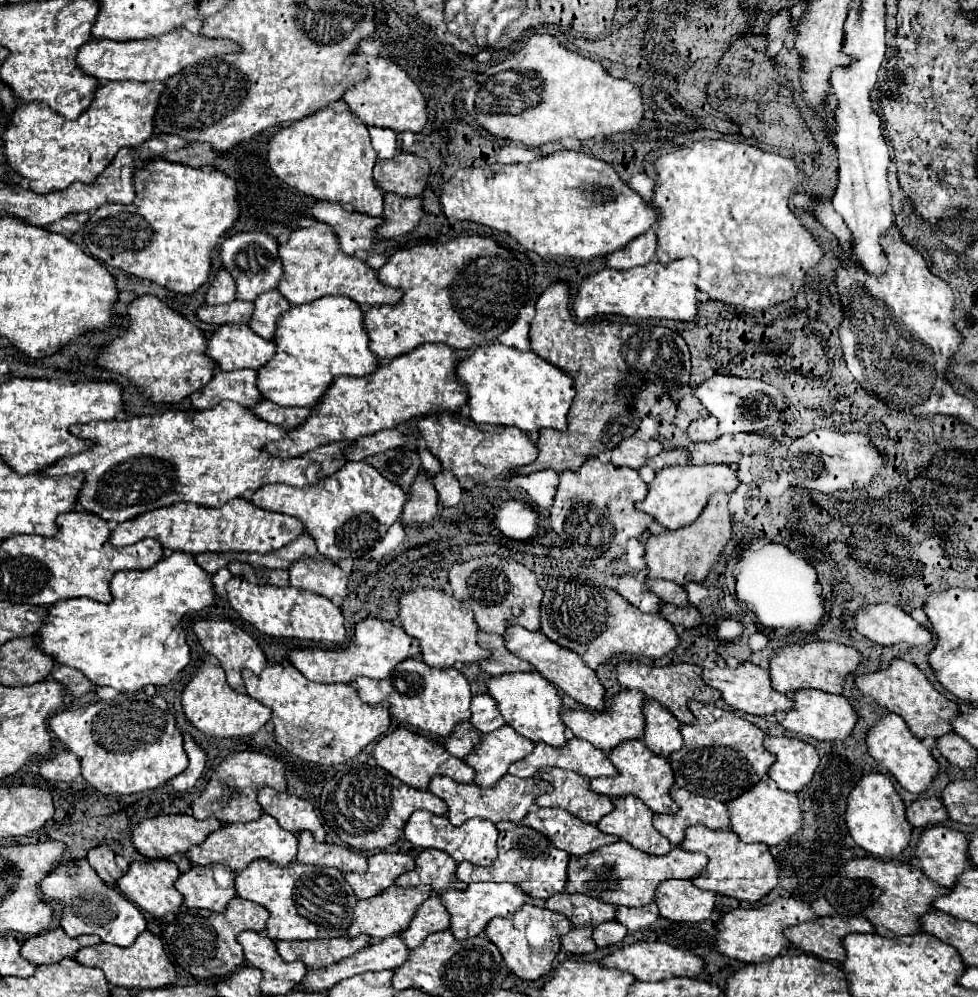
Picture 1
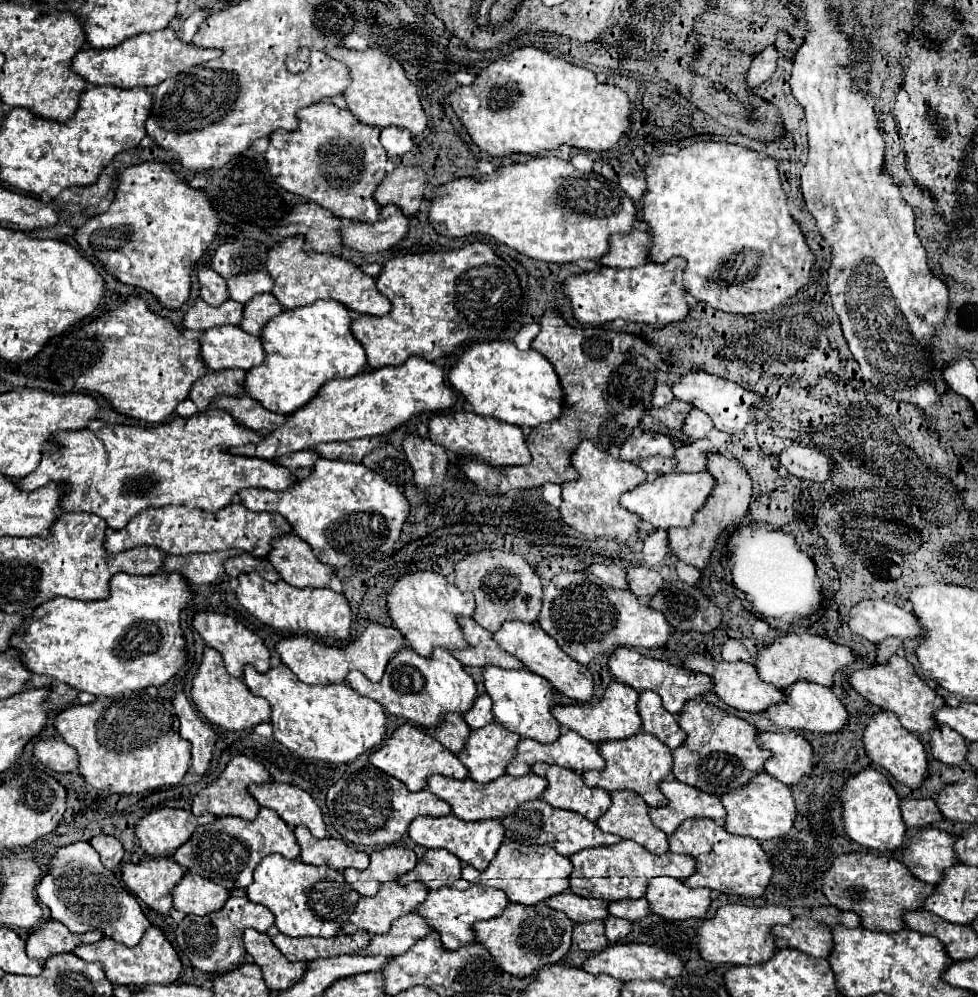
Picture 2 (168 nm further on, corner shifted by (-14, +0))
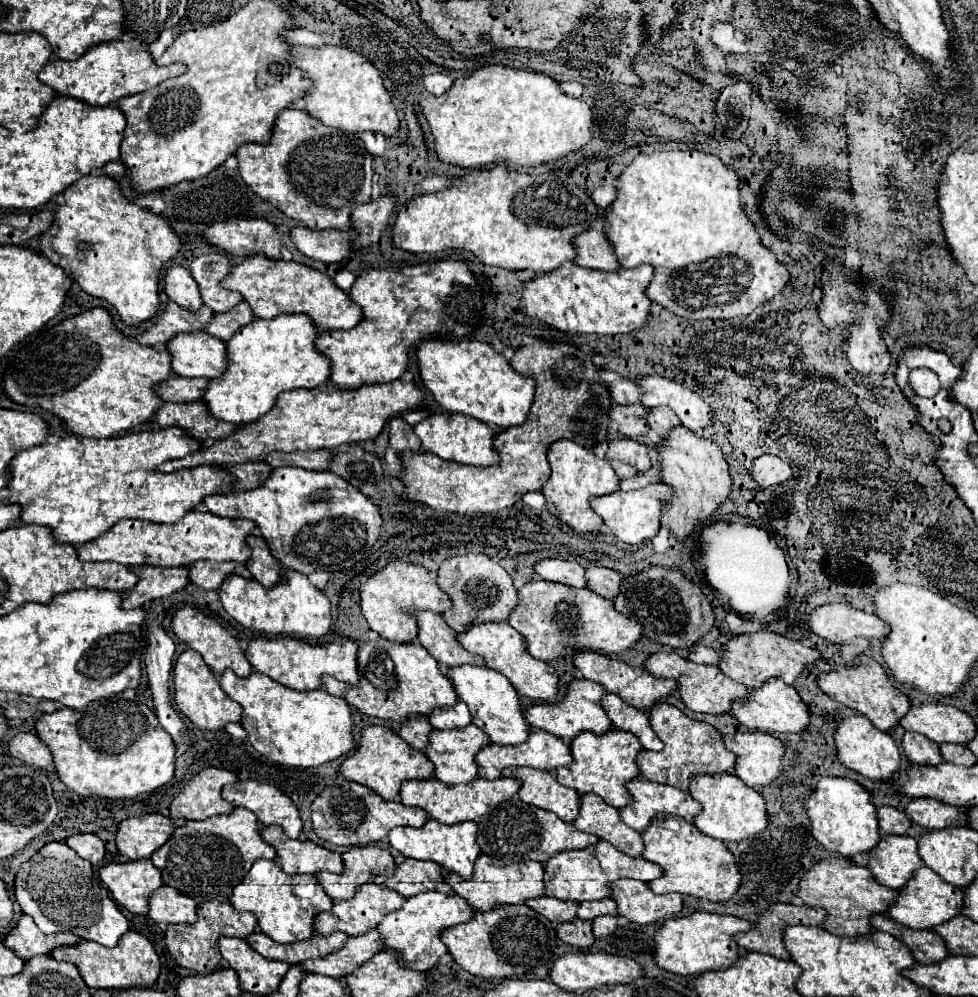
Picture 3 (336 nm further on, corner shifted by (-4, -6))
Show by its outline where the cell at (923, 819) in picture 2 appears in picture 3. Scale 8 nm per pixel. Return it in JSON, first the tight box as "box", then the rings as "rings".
{"box":[877,805,911,835],"rings":[[[881,805],[877,807],[877,819],[879,819],[879,831],[881,833],[893,833],[893,835],[905,835],[911,819],[905,815],[905,811]]]}

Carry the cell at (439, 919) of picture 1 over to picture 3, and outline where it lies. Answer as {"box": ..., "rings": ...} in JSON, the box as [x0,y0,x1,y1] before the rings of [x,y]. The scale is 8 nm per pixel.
{"box":[297,929,383,979],"rings":[[[371,929],[365,935],[349,937],[345,945],[339,951],[329,953],[329,957],[321,957],[317,961],[303,961],[297,965],[305,965],[309,973],[319,973],[319,975],[339,979],[339,977],[353,973],[361,963],[365,963],[369,957],[373,957],[381,949],[383,945],[379,941],[379,931]]]}

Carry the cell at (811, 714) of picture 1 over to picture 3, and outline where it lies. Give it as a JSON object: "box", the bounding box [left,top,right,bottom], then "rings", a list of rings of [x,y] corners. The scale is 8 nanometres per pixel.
{"box":[729,679,809,733],"rings":[[[781,679],[765,681],[761,689],[753,689],[741,701],[733,701],[729,711],[737,723],[751,731],[765,731],[765,733],[799,733],[809,723],[809,707],[799,699],[797,691],[783,683]]]}

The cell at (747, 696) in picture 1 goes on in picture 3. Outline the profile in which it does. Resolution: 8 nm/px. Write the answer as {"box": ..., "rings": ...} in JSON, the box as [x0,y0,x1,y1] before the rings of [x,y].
{"box":[645,651,747,715],"rings":[[[657,651],[651,653],[645,659],[645,669],[657,677],[673,677],[677,681],[677,691],[681,695],[681,701],[691,709],[699,713],[711,713],[711,715],[721,715],[731,709],[731,703],[735,699],[741,699],[747,695],[747,687],[725,677],[717,667],[709,665],[697,665],[691,663],[685,657],[679,657],[677,653],[667,653],[667,651]]]}

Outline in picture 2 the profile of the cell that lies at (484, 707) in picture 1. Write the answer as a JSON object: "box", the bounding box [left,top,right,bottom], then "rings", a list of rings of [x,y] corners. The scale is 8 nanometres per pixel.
{"box":[463,695,495,729],"rings":[[[479,695],[479,697],[477,697],[475,707],[463,715],[471,729],[479,729],[479,727],[485,727],[485,725],[495,723],[491,705],[493,705],[493,703],[491,703],[491,697],[489,697],[489,695]]]}

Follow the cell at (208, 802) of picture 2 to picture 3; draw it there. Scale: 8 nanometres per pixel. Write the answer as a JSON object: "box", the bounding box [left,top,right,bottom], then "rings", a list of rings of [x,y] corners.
{"box":[169,767,237,819],"rings":[[[207,767],[201,769],[185,787],[183,791],[171,801],[169,817],[177,819],[207,819],[211,815],[225,815],[231,813],[233,807],[221,797],[221,789],[227,783],[235,783],[237,775],[225,769]]]}

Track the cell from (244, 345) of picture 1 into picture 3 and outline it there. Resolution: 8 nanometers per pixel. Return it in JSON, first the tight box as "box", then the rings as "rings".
{"box":[169,333,227,379],"rings":[[[177,333],[169,341],[171,371],[179,377],[215,379],[227,369],[225,343],[209,333]]]}

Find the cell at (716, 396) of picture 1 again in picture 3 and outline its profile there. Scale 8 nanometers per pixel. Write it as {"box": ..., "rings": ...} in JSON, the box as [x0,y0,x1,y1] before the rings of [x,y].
{"box":[631,375,711,431],"rings":[[[641,375],[631,379],[641,389],[641,405],[657,407],[667,405],[679,417],[679,421],[691,431],[711,425],[711,407],[691,389],[659,375]]]}

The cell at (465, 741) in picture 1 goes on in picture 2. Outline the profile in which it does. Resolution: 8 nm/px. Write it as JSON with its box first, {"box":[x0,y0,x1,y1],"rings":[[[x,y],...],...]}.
{"box":[437,713,471,753],"rings":[[[459,713],[445,715],[443,723],[437,727],[437,741],[453,753],[459,753],[465,747],[467,735],[471,735],[471,729]]]}

